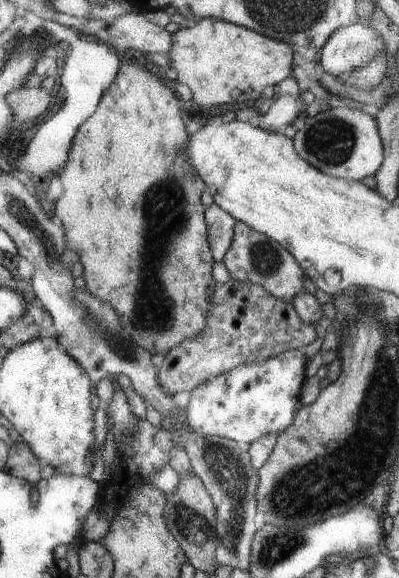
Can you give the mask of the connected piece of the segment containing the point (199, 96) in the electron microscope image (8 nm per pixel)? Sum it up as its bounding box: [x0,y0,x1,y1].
[169,18,296,106]

